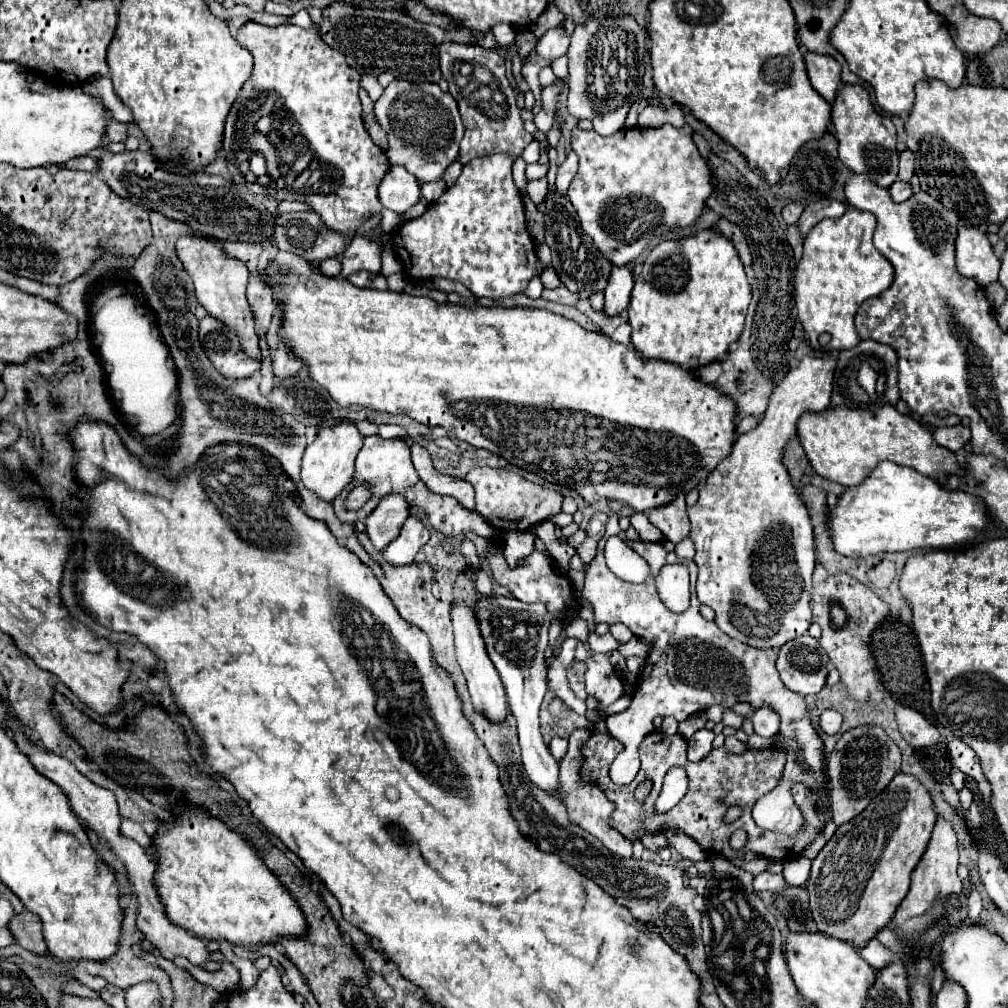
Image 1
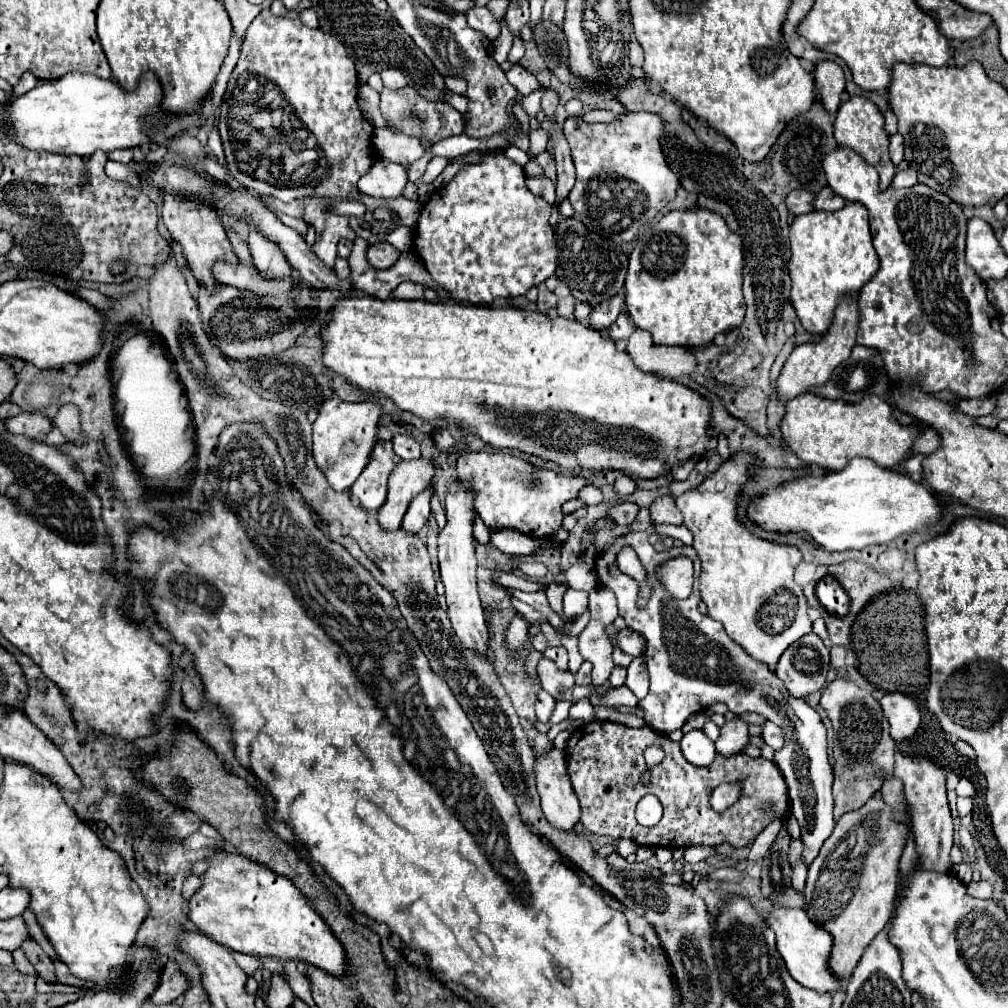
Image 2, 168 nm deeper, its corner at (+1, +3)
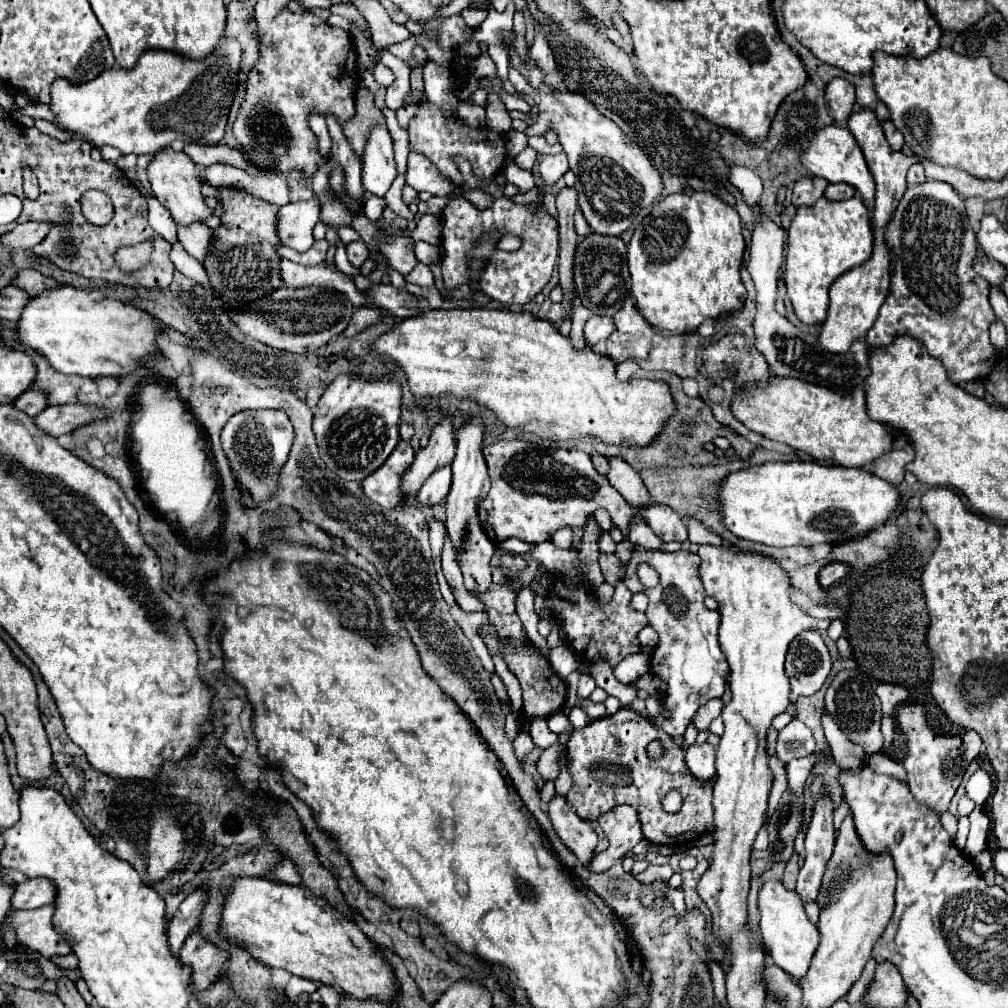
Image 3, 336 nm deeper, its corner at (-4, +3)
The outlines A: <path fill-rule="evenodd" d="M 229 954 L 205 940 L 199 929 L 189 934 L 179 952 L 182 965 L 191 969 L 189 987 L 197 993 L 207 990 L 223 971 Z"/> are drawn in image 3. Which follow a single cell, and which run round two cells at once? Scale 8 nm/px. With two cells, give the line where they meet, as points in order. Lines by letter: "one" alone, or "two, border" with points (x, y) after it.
A: one

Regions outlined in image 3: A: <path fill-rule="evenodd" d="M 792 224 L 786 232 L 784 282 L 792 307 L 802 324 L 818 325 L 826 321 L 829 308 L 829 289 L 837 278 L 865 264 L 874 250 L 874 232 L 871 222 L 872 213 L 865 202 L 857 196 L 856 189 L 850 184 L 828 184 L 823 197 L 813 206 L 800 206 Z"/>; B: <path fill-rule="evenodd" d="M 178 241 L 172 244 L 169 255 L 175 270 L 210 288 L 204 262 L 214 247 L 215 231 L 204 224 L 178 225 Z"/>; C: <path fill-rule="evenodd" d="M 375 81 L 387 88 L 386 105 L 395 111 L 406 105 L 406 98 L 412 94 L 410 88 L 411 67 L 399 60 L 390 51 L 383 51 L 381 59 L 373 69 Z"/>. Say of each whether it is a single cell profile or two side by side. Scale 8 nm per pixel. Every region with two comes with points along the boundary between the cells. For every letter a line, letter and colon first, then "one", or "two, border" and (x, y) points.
A: two, border (856, 195), (854, 194), (840, 201), (831, 201), (823, 197)
B: two, border (178, 243), (195, 259), (203, 263)
C: two, border (379, 62), (383, 63), (393, 73), (394, 78), (388, 88)

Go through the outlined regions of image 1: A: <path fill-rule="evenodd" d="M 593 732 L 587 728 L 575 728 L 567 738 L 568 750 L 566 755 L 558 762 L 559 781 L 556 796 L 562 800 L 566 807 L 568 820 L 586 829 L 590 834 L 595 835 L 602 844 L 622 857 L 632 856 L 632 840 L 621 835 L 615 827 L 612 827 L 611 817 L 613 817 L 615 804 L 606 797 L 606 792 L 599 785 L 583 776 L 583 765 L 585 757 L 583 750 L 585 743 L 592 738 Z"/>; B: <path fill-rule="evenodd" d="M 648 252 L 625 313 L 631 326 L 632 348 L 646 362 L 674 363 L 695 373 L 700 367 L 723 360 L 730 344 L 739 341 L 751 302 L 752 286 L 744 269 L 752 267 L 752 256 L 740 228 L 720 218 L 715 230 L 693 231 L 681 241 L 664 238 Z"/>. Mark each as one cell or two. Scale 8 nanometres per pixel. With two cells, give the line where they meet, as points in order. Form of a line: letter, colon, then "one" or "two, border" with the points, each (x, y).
A: one
B: two, border (715, 231), (723, 234), (732, 244), (744, 268)

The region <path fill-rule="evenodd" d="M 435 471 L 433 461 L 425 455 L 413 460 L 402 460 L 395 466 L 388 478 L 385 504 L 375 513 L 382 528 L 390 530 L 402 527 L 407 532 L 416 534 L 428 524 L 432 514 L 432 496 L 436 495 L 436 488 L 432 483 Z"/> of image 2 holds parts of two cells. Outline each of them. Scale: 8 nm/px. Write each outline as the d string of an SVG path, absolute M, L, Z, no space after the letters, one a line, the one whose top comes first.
M421 455L413 460L402 460L388 478L386 501L375 514L384 529L402 527L404 514L417 493L428 488L435 476L435 465Z
M431 483L423 492L417 493L417 496L414 496L407 512L404 514L402 528L407 532L416 534L428 524L432 514L431 500L433 495L436 495L436 488L434 488L434 484Z

